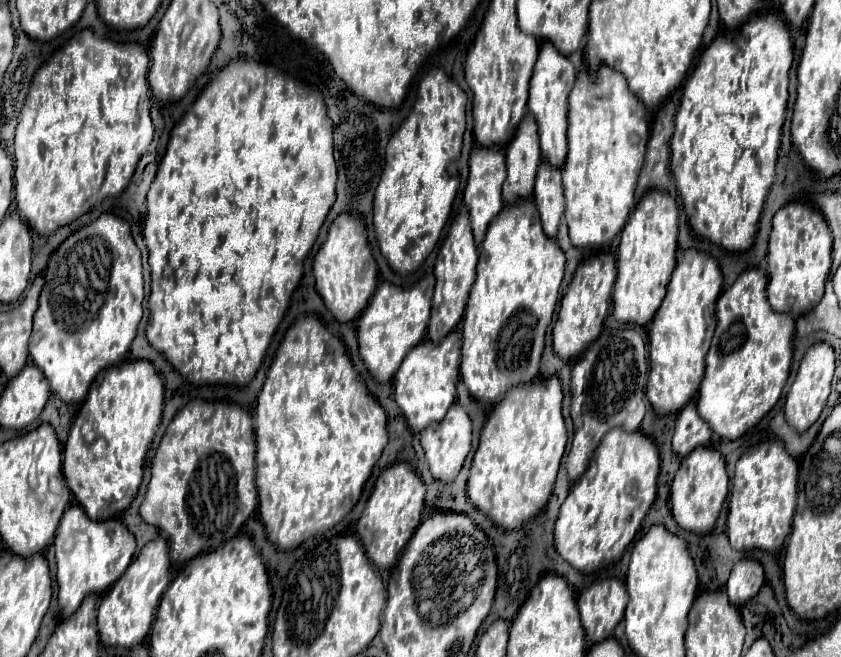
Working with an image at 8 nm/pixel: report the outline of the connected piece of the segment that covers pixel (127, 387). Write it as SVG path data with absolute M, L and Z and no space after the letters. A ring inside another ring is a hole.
M148 360L112 366L94 378L64 448L66 484L90 520L104 522L132 504L162 408L164 382Z

